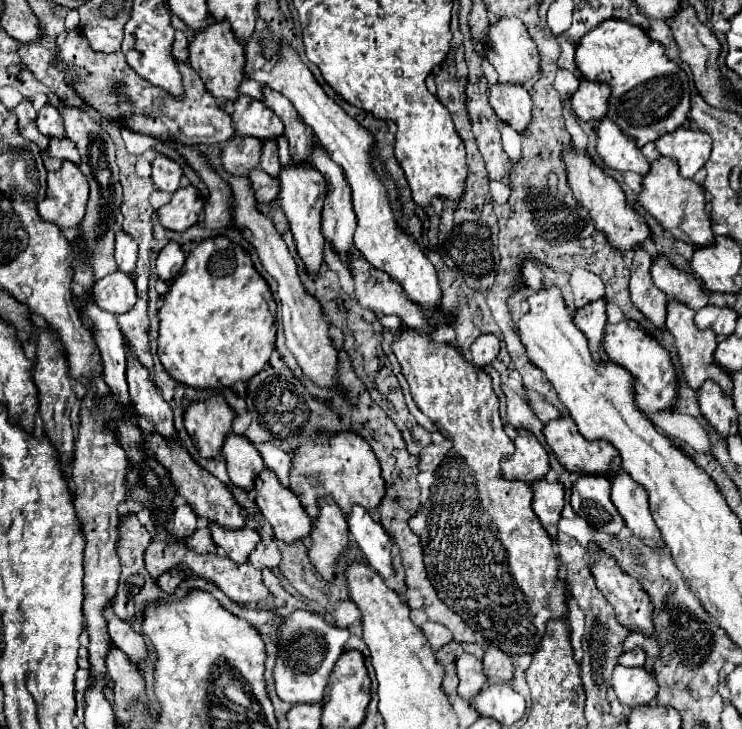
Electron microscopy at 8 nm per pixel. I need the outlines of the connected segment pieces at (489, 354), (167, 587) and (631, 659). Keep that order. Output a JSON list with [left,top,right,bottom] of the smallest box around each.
[[471,334,499,368],[159,568,185,592],[619,648,647,666]]

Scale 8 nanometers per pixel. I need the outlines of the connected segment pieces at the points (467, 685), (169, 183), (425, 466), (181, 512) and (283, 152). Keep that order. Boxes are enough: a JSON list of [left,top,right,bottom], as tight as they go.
[[455,652,487,698],[151,154,183,194],[419,440,451,472],[169,504,197,540],[277,135,293,166]]

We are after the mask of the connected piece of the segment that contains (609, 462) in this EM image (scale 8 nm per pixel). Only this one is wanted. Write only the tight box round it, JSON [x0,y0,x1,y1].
[543,418,617,474]

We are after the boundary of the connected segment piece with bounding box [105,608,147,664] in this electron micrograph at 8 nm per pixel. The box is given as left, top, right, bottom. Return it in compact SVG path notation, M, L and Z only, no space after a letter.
M105 608L105 620L107 620L107 628L109 628L109 636L113 640L113 644L117 648L121 648L133 664L137 664L139 660L143 660L147 656L147 648L145 648L145 640L139 632L135 632L127 622L119 620L111 608Z

